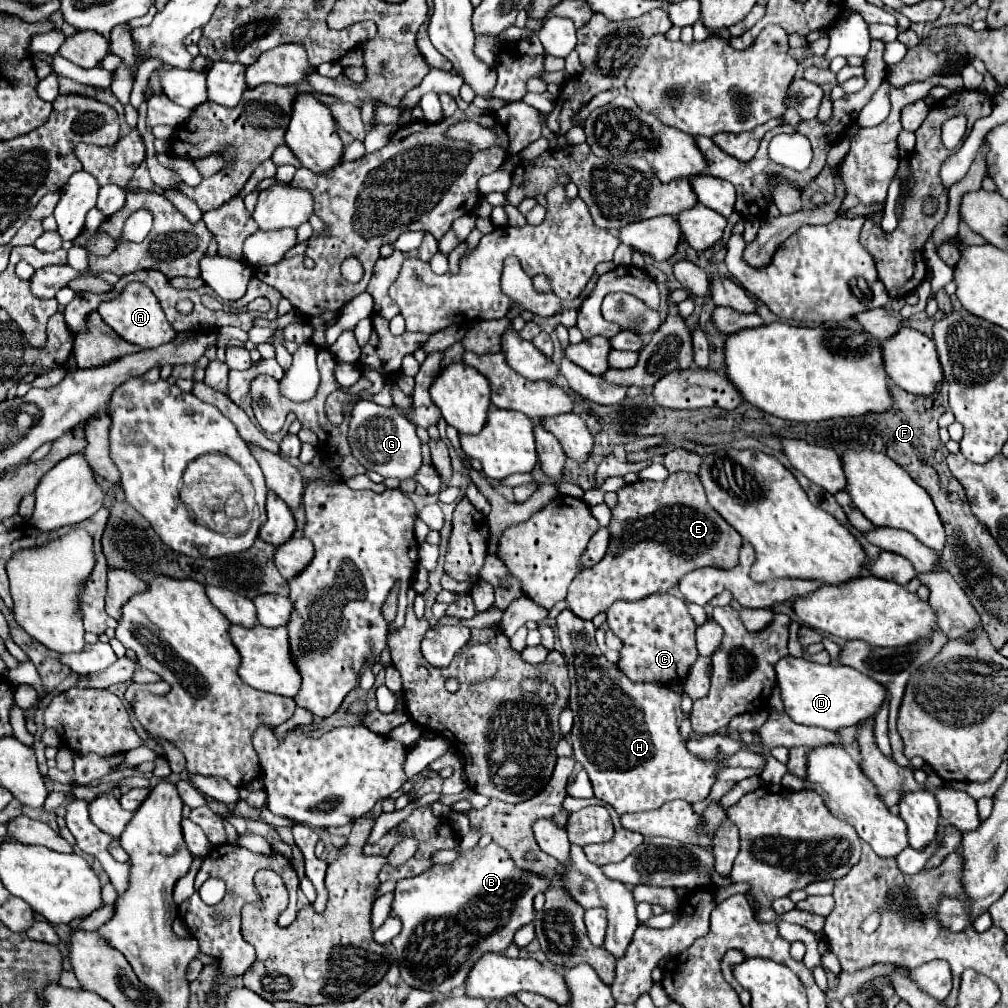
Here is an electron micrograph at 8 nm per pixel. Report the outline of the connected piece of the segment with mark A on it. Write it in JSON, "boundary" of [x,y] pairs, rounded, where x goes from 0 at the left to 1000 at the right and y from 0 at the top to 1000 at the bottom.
{"boundary":[[[129,280],[113,298],[99,300],[97,312],[119,335],[139,345],[155,345],[159,341],[169,339],[175,333],[171,323],[167,323],[167,317],[163,313],[159,300],[151,292],[151,288],[147,288],[147,284],[143,284],[141,280]]]}

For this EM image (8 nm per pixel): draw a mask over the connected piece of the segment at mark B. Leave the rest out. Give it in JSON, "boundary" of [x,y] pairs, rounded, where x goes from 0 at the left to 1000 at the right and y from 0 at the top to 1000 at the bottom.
{"boundary":[[[490,835],[482,841],[470,839],[468,843],[458,845],[448,857],[431,857],[427,863],[411,871],[397,873],[391,883],[389,905],[399,913],[399,923],[397,929],[389,933],[389,938],[393,942],[399,972],[411,976],[442,974],[442,984],[446,986],[460,976],[464,962],[480,944],[496,944],[508,937],[512,923],[528,913],[530,889],[542,881],[544,873],[516,865],[506,847]]]}

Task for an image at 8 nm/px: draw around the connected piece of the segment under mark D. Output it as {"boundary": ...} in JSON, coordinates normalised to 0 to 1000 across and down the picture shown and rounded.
{"boundary":[[[784,649],[770,659],[770,677],[780,708],[790,718],[819,724],[849,720],[851,716],[867,710],[879,692],[879,685],[851,665],[845,665],[837,659],[812,659],[796,651],[788,653]]]}

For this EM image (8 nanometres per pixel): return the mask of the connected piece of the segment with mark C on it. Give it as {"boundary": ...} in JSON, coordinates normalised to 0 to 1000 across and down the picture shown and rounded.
{"boundary":[[[647,589],[633,597],[611,597],[601,609],[605,625],[617,635],[613,663],[627,677],[647,677],[661,681],[681,675],[692,653],[692,645],[688,633],[690,617],[683,609],[679,595],[665,589]]]}

